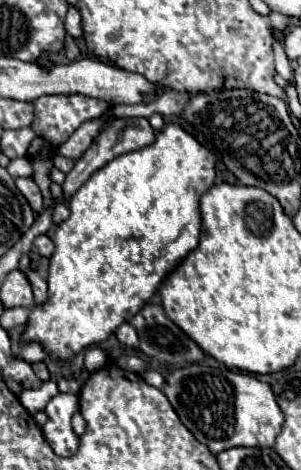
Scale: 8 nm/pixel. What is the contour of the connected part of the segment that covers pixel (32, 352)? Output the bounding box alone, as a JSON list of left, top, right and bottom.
[16,344,46,364]

